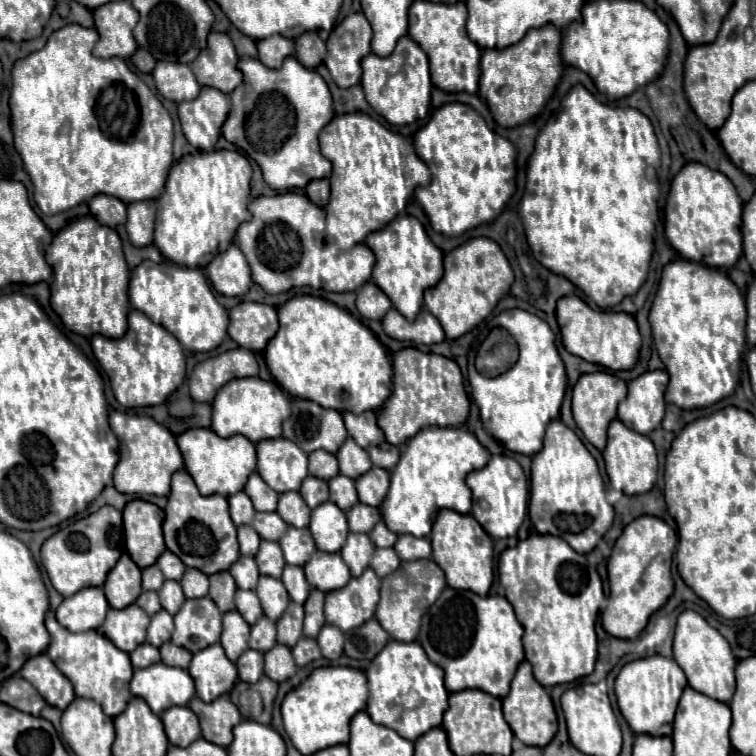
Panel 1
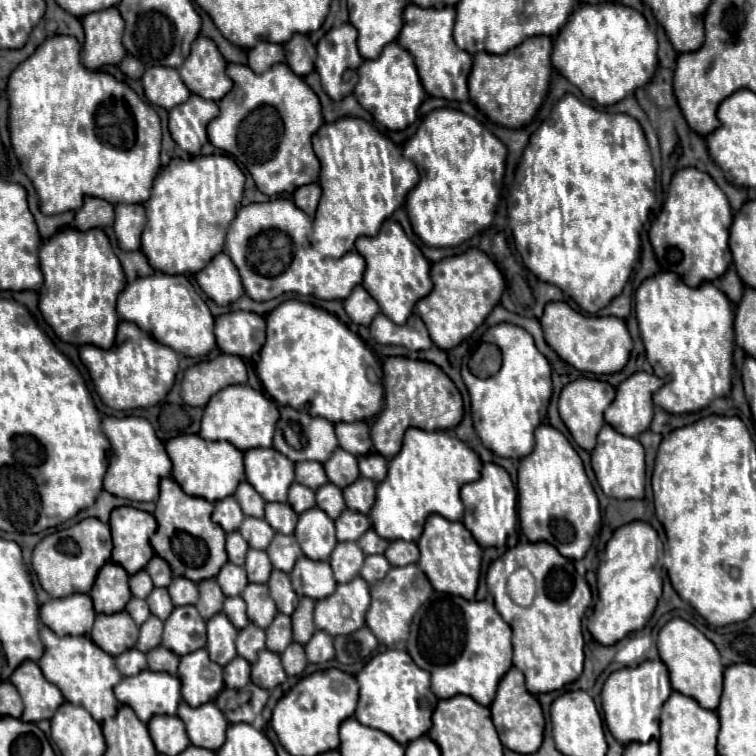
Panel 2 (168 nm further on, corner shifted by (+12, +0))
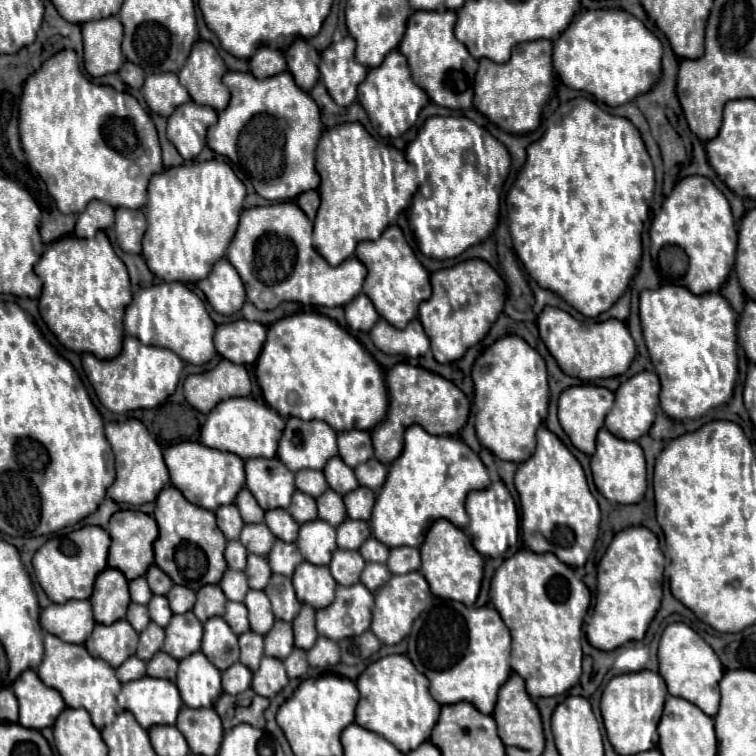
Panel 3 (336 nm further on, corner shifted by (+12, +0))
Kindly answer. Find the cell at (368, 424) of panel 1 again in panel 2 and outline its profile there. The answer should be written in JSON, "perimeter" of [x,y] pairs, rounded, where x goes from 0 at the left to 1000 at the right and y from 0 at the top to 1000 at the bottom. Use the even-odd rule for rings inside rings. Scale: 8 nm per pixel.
{"perimeter":[[[481,557],[444,560],[444,578],[455,597],[466,602],[481,602],[492,597],[492,583],[487,575],[487,562]]]}

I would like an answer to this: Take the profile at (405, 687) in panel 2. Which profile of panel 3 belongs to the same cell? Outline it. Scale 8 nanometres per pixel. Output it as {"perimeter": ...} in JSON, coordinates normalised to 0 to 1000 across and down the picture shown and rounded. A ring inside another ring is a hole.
{"perimeter":[[[513,866],[495,874],[471,898],[471,906],[476,914],[471,956],[476,962],[511,975],[532,996],[540,996],[550,991],[550,985],[569,978],[571,959],[582,946],[582,933],[566,917],[566,898],[537,866]]]}

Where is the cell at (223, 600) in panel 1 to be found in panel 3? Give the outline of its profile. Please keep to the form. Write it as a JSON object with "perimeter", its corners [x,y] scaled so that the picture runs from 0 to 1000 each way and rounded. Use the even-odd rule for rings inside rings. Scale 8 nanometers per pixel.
{"perimeter":[[[270,774],[265,782],[262,782],[262,792],[259,792],[259,800],[257,800],[257,811],[259,816],[270,824],[275,821],[278,816],[294,816],[296,813],[296,803],[299,803],[299,790],[294,784],[294,779],[288,774]]]}

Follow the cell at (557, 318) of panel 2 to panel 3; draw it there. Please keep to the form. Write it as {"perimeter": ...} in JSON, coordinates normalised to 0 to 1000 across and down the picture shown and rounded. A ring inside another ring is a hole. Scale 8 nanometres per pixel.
{"perimeter":[[[722,406],[712,419],[712,435],[714,435],[717,451],[722,454],[725,464],[738,478],[743,491],[749,496],[757,496],[772,504],[815,499],[815,496],[828,493],[841,470],[841,459],[828,435],[828,427],[817,422],[767,427],[743,409]]]}

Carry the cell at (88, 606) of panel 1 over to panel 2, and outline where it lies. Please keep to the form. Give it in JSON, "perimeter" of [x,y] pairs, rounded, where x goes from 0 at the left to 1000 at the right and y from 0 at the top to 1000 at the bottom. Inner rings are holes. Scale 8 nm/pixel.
{"perimeter":[[[98,784],[85,792],[66,792],[53,803],[53,819],[74,840],[116,840],[127,811],[122,792],[111,784]]]}

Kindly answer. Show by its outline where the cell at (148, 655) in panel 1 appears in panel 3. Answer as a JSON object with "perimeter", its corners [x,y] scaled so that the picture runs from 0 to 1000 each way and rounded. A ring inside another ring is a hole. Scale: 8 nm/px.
{"perimeter":[[[180,866],[169,869],[156,885],[153,885],[153,893],[161,903],[169,903],[169,901],[177,901],[177,898],[185,898],[193,893],[193,877],[188,872],[183,872]]]}

